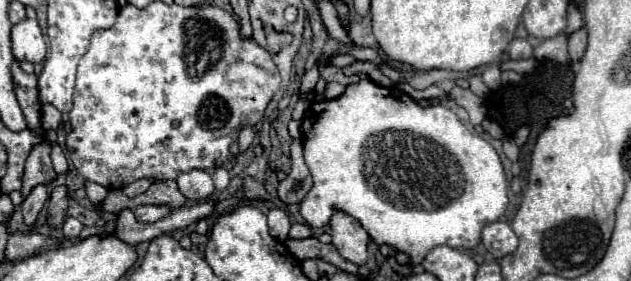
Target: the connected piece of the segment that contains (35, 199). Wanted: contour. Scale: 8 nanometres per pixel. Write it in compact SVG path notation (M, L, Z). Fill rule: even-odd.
M37 185L37 187L29 193L29 197L21 203L21 211L23 211L25 225L29 225L29 227L35 225L35 219L37 219L37 215L41 213L41 209L43 209L43 205L45 205L47 199L49 199L49 193L47 193L45 185Z

